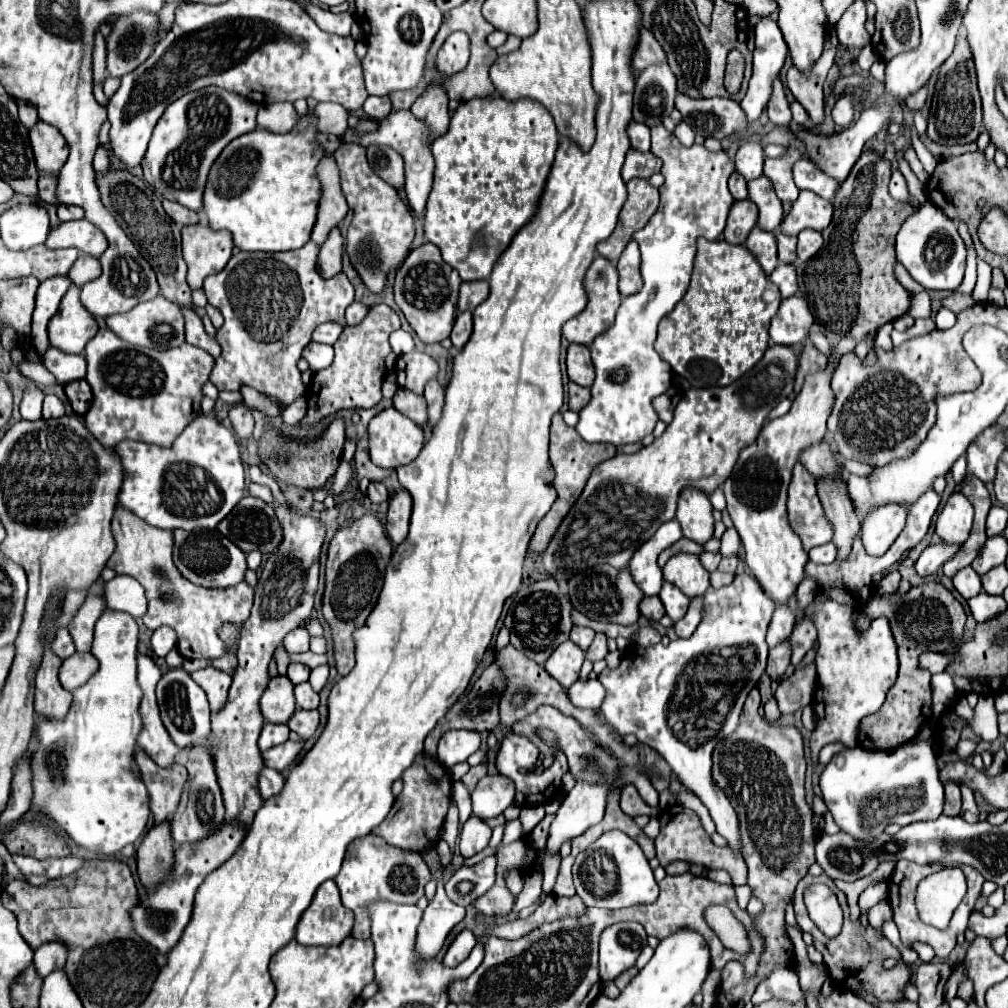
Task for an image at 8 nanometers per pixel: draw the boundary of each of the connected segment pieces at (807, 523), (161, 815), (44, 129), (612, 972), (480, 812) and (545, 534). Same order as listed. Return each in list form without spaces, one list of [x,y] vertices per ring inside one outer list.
[[[797,464],[793,470],[787,498],[787,514],[789,524],[799,534],[805,552],[809,552],[813,546],[827,544],[833,538],[831,522],[827,520],[815,490],[815,478],[811,478],[807,470],[803,470],[803,464]]]
[[[137,752],[135,756],[139,772],[141,772],[141,780],[149,790],[149,798],[151,798],[151,812],[155,818],[155,824],[161,822],[171,822],[185,782],[187,782],[187,770],[185,766],[171,766],[171,768],[159,768],[145,752]]]
[[[39,120],[29,130],[29,140],[33,146],[37,168],[43,172],[57,174],[69,156],[69,146],[67,146],[67,140],[63,138],[63,134],[59,130],[55,130],[55,126]]]
[[[619,922],[603,930],[599,942],[599,976],[603,982],[615,980],[621,972],[631,968],[641,954],[641,948],[647,946],[647,934],[641,924],[637,922]]]
[[[501,774],[485,776],[479,780],[477,788],[471,794],[473,800],[473,814],[481,820],[495,818],[503,814],[507,806],[515,800],[515,784]]]
[[[561,414],[553,416],[553,424],[551,424],[551,446],[549,446],[549,456],[551,456],[551,464],[555,468],[555,490],[559,494],[559,498],[555,500],[555,504],[551,506],[551,510],[541,518],[531,542],[529,542],[529,552],[541,556],[543,550],[547,550],[551,538],[555,536],[555,530],[559,528],[559,522],[563,522],[563,518],[567,516],[567,512],[571,510],[571,506],[577,502],[579,494],[583,492],[583,486],[587,484],[587,478],[593,470],[595,464],[609,460],[617,454],[617,448],[611,444],[589,444],[583,438],[579,438],[577,430],[567,426],[561,418]]]

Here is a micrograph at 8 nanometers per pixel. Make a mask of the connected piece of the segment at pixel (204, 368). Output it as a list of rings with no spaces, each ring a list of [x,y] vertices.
[[[101,328],[85,346],[85,360],[87,382],[93,390],[93,404],[85,414],[85,426],[105,448],[113,448],[125,438],[171,446],[199,414],[201,386],[207,382],[215,362],[209,352],[187,342],[171,350],[139,348],[117,338],[109,328]]]

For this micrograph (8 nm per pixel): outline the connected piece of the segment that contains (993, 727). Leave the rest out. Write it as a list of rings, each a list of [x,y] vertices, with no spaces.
[[[979,696],[979,704],[975,706],[975,718],[973,722],[967,722],[967,726],[971,726],[975,734],[985,742],[993,742],[995,738],[999,738],[997,712],[993,708],[991,696]]]

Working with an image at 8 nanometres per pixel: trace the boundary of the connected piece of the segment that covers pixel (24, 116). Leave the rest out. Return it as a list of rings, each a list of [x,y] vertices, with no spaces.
[[[17,100],[17,106],[19,106],[19,118],[21,118],[23,126],[25,126],[25,128],[31,128],[31,126],[39,120],[35,106],[31,106],[31,104],[23,102],[23,100]]]

